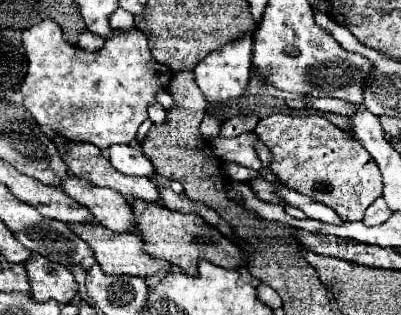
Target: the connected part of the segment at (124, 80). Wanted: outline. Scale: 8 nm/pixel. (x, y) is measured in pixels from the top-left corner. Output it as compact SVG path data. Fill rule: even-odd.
M44 18L44 22L30 26L20 38L24 38L24 54L28 60L24 86L20 86L20 92L24 94L24 106L32 118L70 140L90 142L100 150L106 150L112 144L130 144L136 138L138 126L146 120L146 108L156 100L154 92L168 88L172 78L172 70L168 70L168 66L160 66L152 58L148 40L138 29L106 40L104 48L98 52L86 52L70 44L64 38L64 30L60 30L52 18Z

